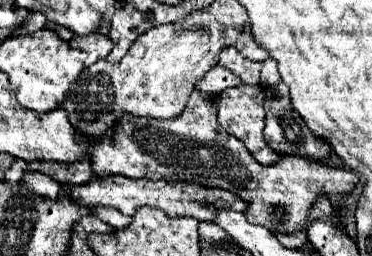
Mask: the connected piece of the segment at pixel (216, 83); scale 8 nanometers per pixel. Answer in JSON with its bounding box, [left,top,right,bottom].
[196,67,240,93]

